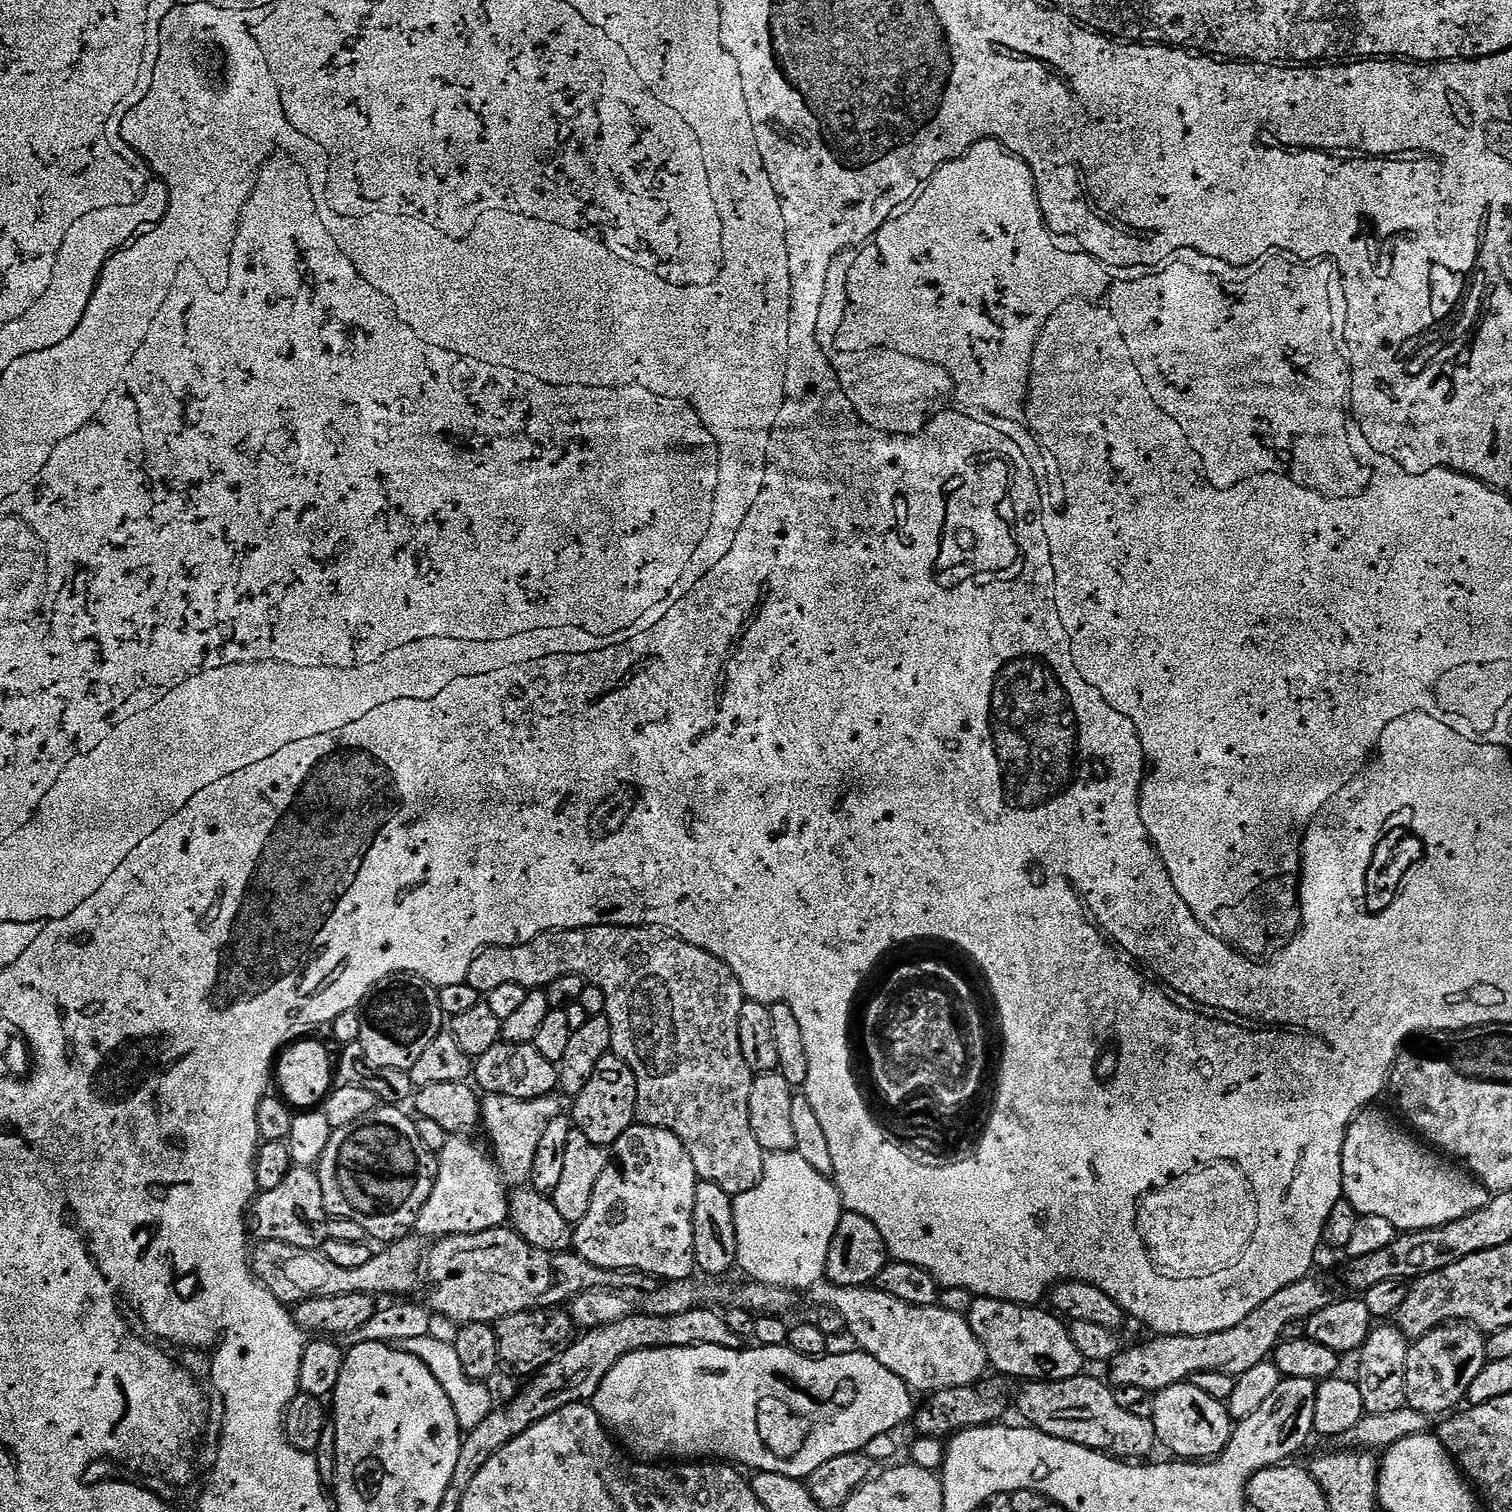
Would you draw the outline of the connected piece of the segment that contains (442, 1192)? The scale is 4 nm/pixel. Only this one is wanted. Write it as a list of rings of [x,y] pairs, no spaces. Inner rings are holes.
[[[453,1135],[444,1143],[436,1161],[436,1181],[430,1198],[416,1219],[415,1231],[421,1237],[443,1238],[465,1236],[491,1228],[502,1228],[509,1223],[508,1202],[510,1188],[504,1185],[492,1160],[463,1135]]]

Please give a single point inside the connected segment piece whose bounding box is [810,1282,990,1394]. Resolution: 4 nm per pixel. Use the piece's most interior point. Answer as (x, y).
(932, 1349)

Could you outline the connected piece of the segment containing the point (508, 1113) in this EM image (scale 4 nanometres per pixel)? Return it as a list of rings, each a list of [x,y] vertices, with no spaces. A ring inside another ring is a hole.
[[[491,1094],[483,1097],[482,1128],[483,1131],[488,1131],[488,1136],[492,1139],[492,1148],[496,1151],[496,1160],[510,1179],[524,1182],[531,1177],[538,1142],[542,1142],[542,1134],[549,1120],[561,1115],[562,1112],[556,1099],[555,1095],[543,1096],[537,1100],[519,1100]]]

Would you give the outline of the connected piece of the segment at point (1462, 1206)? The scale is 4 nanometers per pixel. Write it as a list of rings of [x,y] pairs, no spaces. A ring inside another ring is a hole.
[[[1376,1106],[1365,1108],[1352,1119],[1346,1142],[1342,1146],[1342,1196],[1350,1202],[1350,1206],[1354,1206],[1356,1212],[1361,1216],[1386,1218],[1401,1233],[1405,1233],[1421,1232],[1427,1228],[1458,1222],[1470,1212],[1482,1210],[1482,1206],[1488,1204],[1490,1193],[1475,1176],[1445,1158],[1439,1151],[1433,1150],[1427,1143],[1421,1142],[1407,1127],[1404,1128],[1399,1128],[1386,1113],[1379,1112]]]

